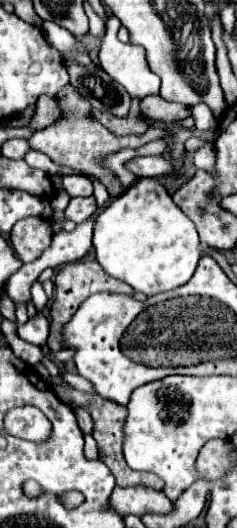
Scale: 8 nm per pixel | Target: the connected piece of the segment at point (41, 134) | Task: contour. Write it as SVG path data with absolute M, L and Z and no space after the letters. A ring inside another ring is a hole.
M65 85L65 89L61 89L61 93L57 93L57 105L61 105L61 117L57 121L53 121L53 125L47 125L45 129L39 129L37 133L33 133L27 139L27 143L31 145L31 149L37 149L37 151L49 155L57 165L71 167L75 171L97 177L107 187L111 197L121 195L123 185L111 173L111 169L105 167L107 155L113 155L113 153L127 149L127 147L137 149L149 141L163 139L165 129L159 129L159 127L149 127L145 135L137 135L137 137L113 137L113 133L109 133L109 129L105 129L99 121L93 121L93 117L89 117L89 113L93 113L93 107L71 85Z

